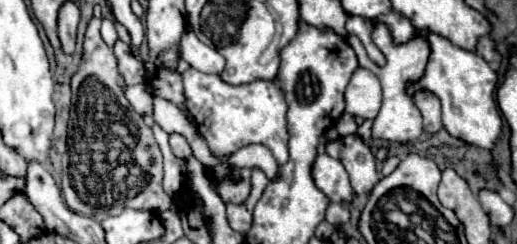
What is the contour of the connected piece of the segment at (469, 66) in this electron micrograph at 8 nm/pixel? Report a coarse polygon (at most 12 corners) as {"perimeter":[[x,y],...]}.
{"perimeter":[[427,31],[431,59],[409,95],[431,91],[443,127],[493,149],[497,73]]}

